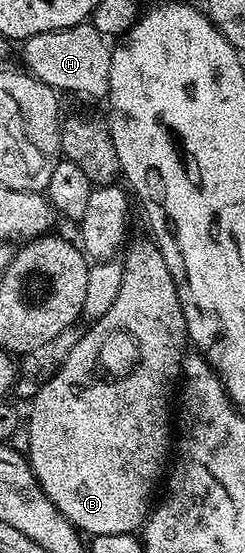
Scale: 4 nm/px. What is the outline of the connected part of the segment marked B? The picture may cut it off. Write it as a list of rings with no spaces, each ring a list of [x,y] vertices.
[[[149,236],[138,237],[125,246],[124,256],[121,258],[122,278],[120,279],[120,292],[116,295],[112,307],[104,311],[100,320],[89,326],[87,333],[79,336],[76,347],[68,355],[62,366],[34,392],[30,405],[30,453],[28,460],[33,468],[43,491],[61,513],[79,529],[83,534],[94,536],[96,534],[126,534],[137,532],[146,522],[154,498],[156,485],[168,465],[168,458],[172,453],[172,409],[170,413],[170,400],[175,400],[176,386],[182,376],[182,363],[184,354],[188,349],[186,336],[186,320],[184,311],[180,307],[180,299],[176,291],[176,283],[172,279],[172,271],[168,271],[168,263],[164,263],[164,255]]]

